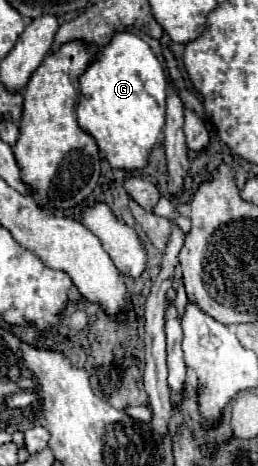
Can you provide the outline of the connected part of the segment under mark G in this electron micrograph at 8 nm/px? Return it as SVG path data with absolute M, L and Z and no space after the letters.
M116 31L80 75L82 97L78 103L78 125L94 137L108 163L118 169L140 169L164 127L166 77L146 41L130 31Z

